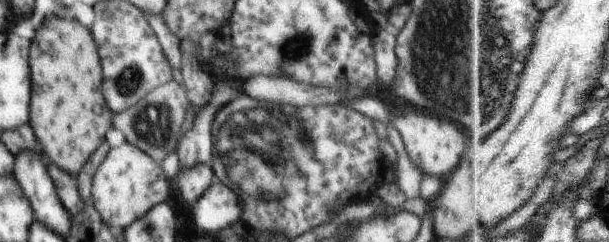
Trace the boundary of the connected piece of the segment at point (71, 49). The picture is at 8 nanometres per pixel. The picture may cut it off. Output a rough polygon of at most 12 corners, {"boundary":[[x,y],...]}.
{"boundary":[[52,19],[30,45],[30,123],[76,177],[110,111],[90,31]]}

